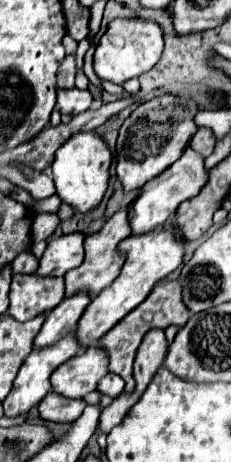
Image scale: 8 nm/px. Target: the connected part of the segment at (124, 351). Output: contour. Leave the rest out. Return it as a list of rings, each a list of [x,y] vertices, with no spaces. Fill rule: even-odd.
[[[162,280],[152,292],[150,296],[144,300],[144,304],[140,304],[140,308],[132,310],[124,320],[120,320],[120,324],[116,324],[116,328],[112,328],[112,332],[108,332],[100,342],[96,342],[94,346],[102,348],[108,354],[108,372],[118,374],[126,386],[124,392],[132,392],[134,390],[134,378],[132,378],[132,358],[144,338],[146,332],[154,330],[154,328],[168,328],[168,326],[178,326],[182,328],[190,318],[188,308],[182,302],[182,288],[178,280]]]

